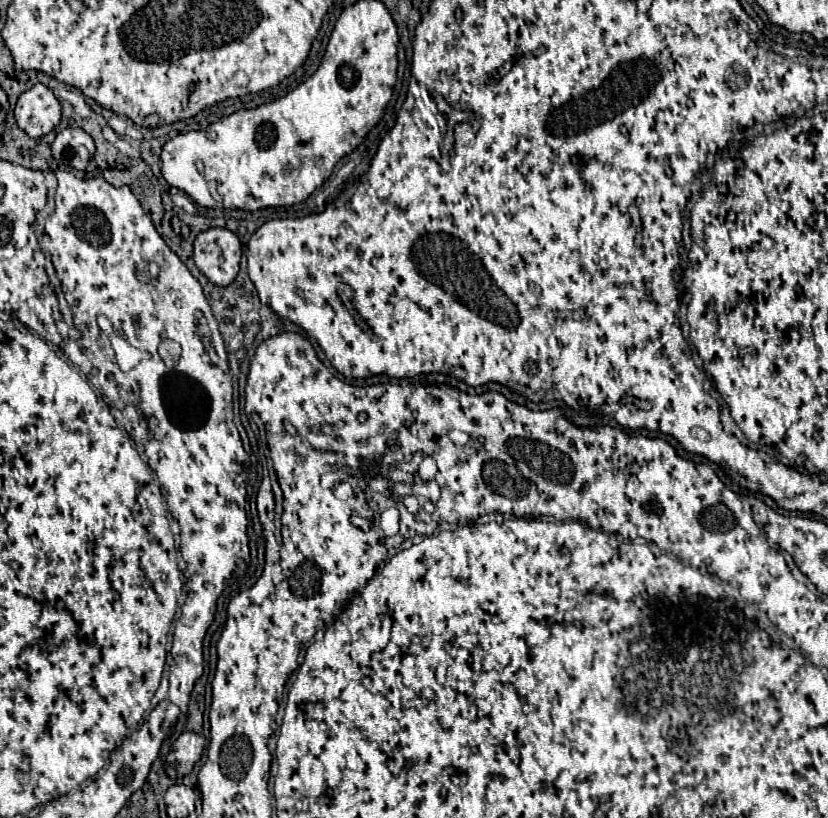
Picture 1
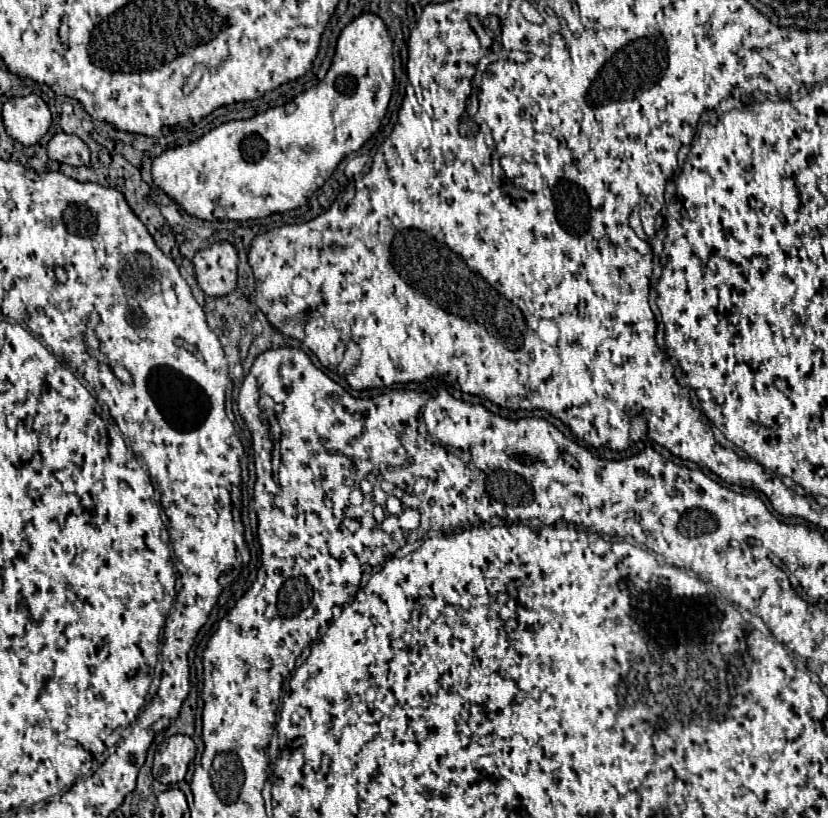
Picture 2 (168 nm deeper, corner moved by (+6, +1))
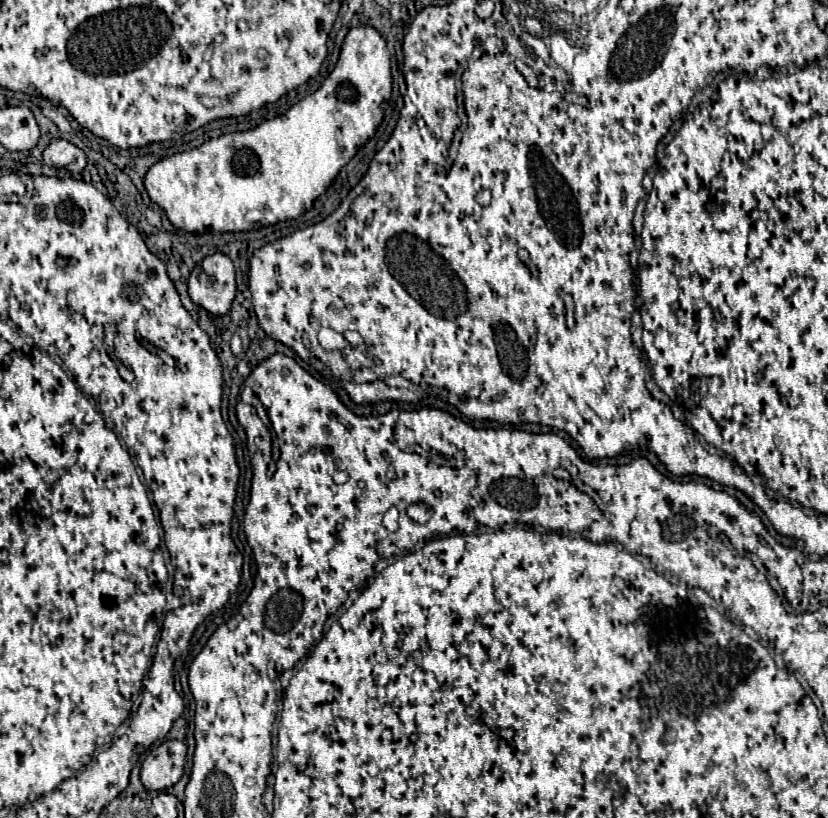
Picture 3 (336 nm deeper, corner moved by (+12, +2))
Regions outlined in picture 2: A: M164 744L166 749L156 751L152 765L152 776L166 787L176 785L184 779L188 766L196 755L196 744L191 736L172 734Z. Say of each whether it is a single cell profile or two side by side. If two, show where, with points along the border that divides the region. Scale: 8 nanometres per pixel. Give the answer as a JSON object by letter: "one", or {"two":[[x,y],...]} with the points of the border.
{"A":"one"}

